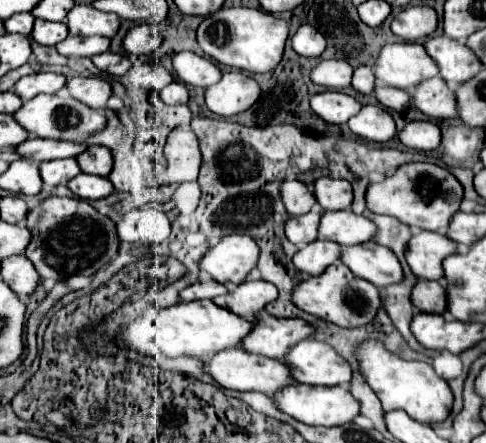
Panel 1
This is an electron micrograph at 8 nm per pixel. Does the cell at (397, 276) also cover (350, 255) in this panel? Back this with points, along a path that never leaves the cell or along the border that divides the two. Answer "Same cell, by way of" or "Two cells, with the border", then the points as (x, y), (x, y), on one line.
Same cell, by way of (397, 273)

